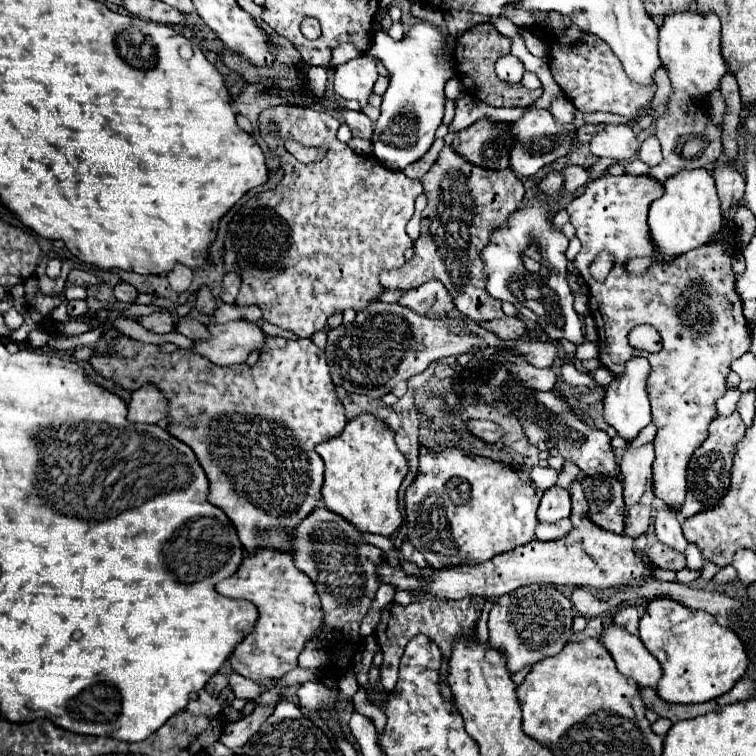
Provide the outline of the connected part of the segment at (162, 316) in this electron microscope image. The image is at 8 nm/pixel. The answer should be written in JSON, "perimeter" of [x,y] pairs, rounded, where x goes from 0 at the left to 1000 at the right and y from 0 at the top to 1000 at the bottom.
{"perimeter":[[[204,411],[193,419],[185,419],[183,427],[188,433],[193,433],[196,438],[201,438],[201,440],[225,440],[225,438],[230,438],[230,425],[228,425],[228,417],[222,411]]]}

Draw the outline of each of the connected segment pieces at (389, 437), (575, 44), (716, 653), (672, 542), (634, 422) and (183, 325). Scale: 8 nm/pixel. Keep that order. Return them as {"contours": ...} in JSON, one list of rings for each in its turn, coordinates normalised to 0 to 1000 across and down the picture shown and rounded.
{"contours":[[[[489,546],[458,560],[452,575],[439,578],[418,591],[418,599],[429,607],[429,671],[455,687],[460,687],[479,705],[497,705],[519,710],[532,694],[526,676],[526,647],[540,626],[540,610],[526,597],[521,575]]],[[[733,15],[728,17],[725,62],[730,83],[728,89],[735,102],[735,110],[757,131],[765,147],[799,147],[823,152],[828,157],[839,157],[839,152],[844,152],[847,144],[854,144],[862,136],[869,119],[868,111],[853,115],[831,104],[820,78],[810,67],[804,67],[804,57],[788,52],[780,44],[767,41],[765,36],[757,36],[757,28],[751,22]]],[[[865,792],[847,821],[847,845],[876,880],[868,917],[881,930],[931,930],[963,917],[984,893],[989,872],[974,837],[942,821],[931,808],[915,808],[886,792]]],[[[876,671],[868,679],[868,689],[865,689],[865,702],[870,716],[876,716],[878,721],[889,724],[897,731],[907,729],[907,713],[902,708],[902,697],[897,689],[897,679],[886,676],[886,671]]],[[[833,475],[828,480],[828,493],[823,499],[815,499],[802,517],[799,525],[799,557],[815,567],[815,573],[836,586],[844,573],[862,557],[860,552],[860,536],[857,536],[857,522],[854,522],[854,501],[857,501],[857,478],[854,475]]],[[[241,419],[241,422],[235,422],[233,438],[241,440],[241,443],[246,443],[246,446],[254,448],[254,451],[275,448],[275,435],[272,435],[272,430],[267,430],[265,425],[259,425],[259,422],[254,422],[254,419]]]]}

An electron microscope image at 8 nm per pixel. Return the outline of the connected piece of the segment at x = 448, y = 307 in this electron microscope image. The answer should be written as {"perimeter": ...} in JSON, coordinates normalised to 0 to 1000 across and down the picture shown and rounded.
{"perimeter":[[[577,369],[561,374],[553,382],[537,385],[526,396],[526,401],[532,401],[532,406],[553,411],[553,417],[566,417],[566,419],[585,419],[601,411],[598,393],[593,390],[590,380]]]}

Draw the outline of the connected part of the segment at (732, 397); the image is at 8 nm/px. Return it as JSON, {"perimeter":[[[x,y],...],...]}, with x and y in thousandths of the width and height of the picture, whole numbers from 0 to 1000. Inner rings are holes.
{"perimeter":[[[966,515],[950,533],[947,533],[947,549],[968,549],[974,544],[974,530],[979,525],[979,515]]]}

